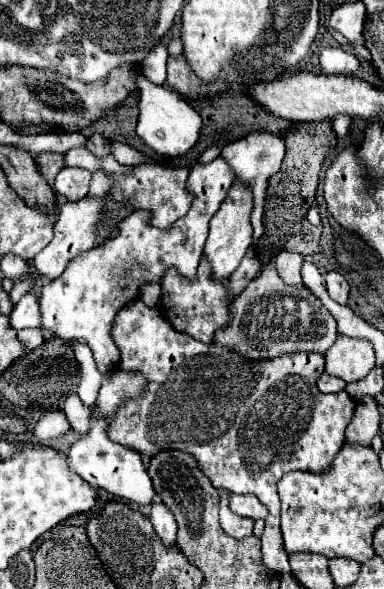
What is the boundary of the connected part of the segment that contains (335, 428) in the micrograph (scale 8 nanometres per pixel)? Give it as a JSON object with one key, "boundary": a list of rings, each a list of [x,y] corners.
{"boundary":[[[137,297],[135,301],[131,301],[131,305],[125,305],[117,315],[115,315],[115,325],[111,327],[111,337],[115,341],[115,345],[119,347],[119,353],[121,353],[121,359],[119,359],[119,369],[121,371],[137,371],[145,377],[147,385],[145,385],[145,391],[135,397],[135,399],[127,399],[123,401],[123,405],[119,405],[119,411],[109,419],[109,429],[107,429],[107,437],[111,437],[111,441],[119,443],[119,445],[127,445],[129,449],[135,449],[137,453],[141,455],[147,455],[147,457],[155,457],[155,453],[163,451],[163,449],[173,449],[173,451],[183,451],[183,453],[191,453],[199,465],[199,469],[203,469],[203,473],[211,479],[211,483],[215,485],[215,489],[227,489],[229,493],[253,493],[255,497],[259,497],[259,501],[263,501],[263,505],[267,507],[267,517],[265,517],[265,531],[263,531],[263,537],[261,537],[261,543],[263,543],[263,563],[271,569],[275,569],[277,573],[289,573],[289,561],[287,561],[287,551],[283,549],[283,537],[281,537],[281,529],[279,529],[279,495],[277,495],[277,481],[289,473],[289,471],[311,471],[311,473],[323,473],[335,453],[339,453],[341,445],[345,443],[345,429],[349,425],[349,421],[353,419],[353,413],[355,413],[355,401],[345,393],[337,393],[337,395],[325,395],[317,389],[317,379],[321,377],[323,373],[323,367],[325,367],[325,357],[321,353],[295,353],[295,355],[281,355],[281,357],[275,357],[275,359],[259,359],[259,361],[253,361],[253,359],[247,359],[247,357],[241,357],[233,351],[229,351],[227,347],[223,345],[205,345],[205,343],[199,343],[195,341],[193,337],[185,335],[185,333],[177,333],[171,323],[167,323],[167,319],[153,307],[147,307],[141,297]]]}

